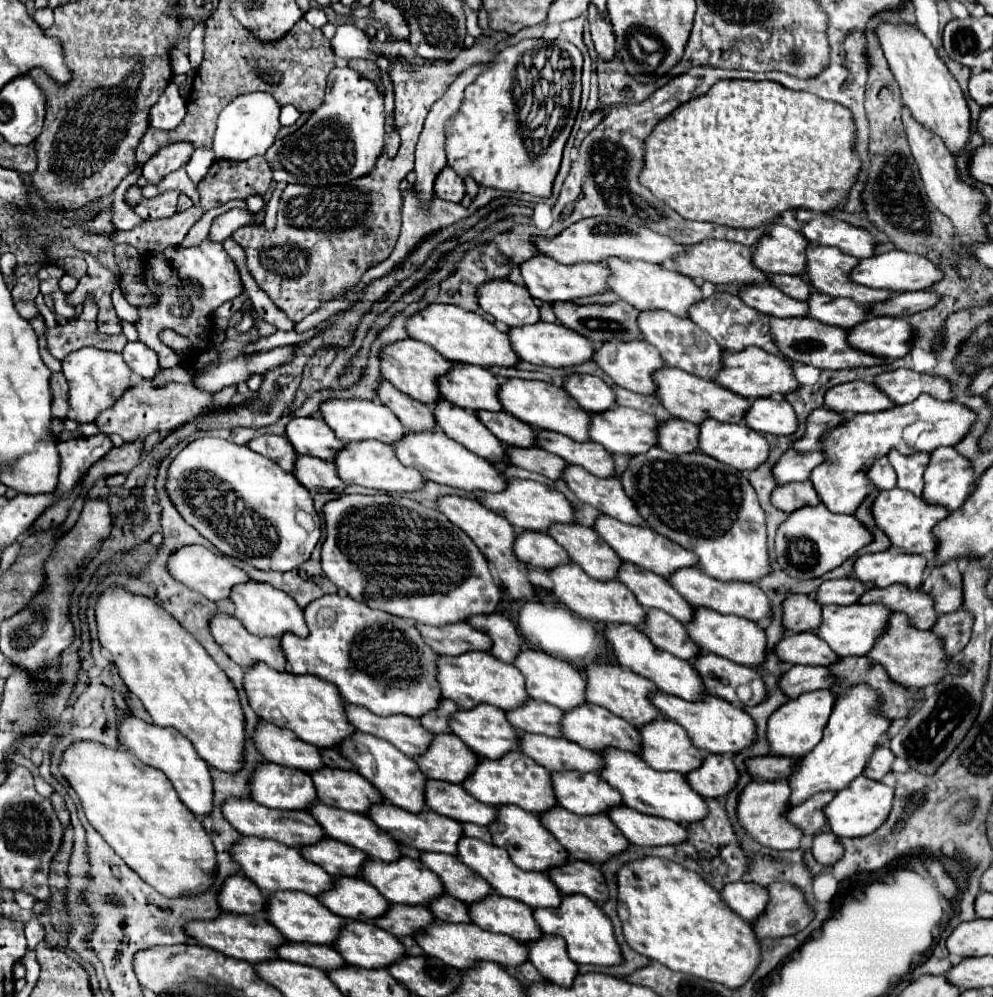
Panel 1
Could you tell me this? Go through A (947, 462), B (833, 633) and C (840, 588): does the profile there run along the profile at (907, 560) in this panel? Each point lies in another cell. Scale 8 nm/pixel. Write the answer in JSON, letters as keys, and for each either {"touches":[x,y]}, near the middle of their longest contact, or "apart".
{"A":"apart","B":"apart","C":{"touches":[861,581]}}

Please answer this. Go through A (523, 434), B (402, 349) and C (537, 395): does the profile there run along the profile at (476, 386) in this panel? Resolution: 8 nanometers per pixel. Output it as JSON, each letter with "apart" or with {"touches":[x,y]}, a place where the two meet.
{"A":{"touches":[489,410]},"B":{"touches":[442,377]},"C":{"touches":[499,397]}}

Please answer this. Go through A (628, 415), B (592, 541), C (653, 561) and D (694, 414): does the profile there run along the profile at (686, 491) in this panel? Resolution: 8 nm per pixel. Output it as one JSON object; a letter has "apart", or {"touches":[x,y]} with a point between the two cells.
{"A":{"touches":[644,452]},"B":"apart","C":{"touches":[675,542]},"D":"apart"}

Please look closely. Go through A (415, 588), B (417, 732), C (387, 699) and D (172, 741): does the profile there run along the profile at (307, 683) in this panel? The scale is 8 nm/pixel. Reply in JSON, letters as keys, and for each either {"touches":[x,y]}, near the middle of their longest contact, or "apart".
{"A":"apart","B":{"touches":[348,718]},"C":{"touches":[323,680]},"D":"apart"}

